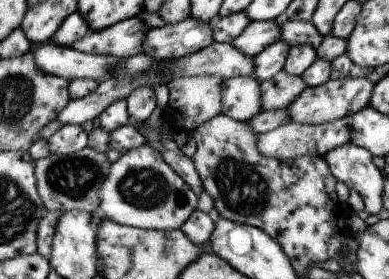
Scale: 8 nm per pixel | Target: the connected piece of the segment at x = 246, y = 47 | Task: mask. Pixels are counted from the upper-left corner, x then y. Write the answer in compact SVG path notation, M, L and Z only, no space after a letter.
M274 20L251 21L237 38L229 42L242 53L254 57L266 46L280 40L280 24Z

